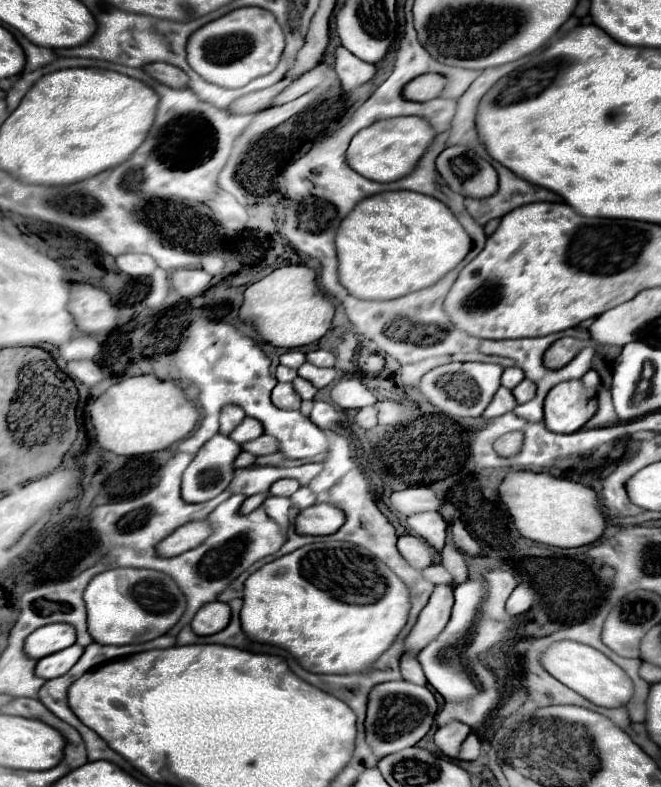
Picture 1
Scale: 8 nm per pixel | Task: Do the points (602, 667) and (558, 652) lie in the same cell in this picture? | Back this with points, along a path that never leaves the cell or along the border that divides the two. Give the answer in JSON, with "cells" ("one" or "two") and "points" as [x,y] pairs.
{"cells":"one","points":[[580,660]]}

